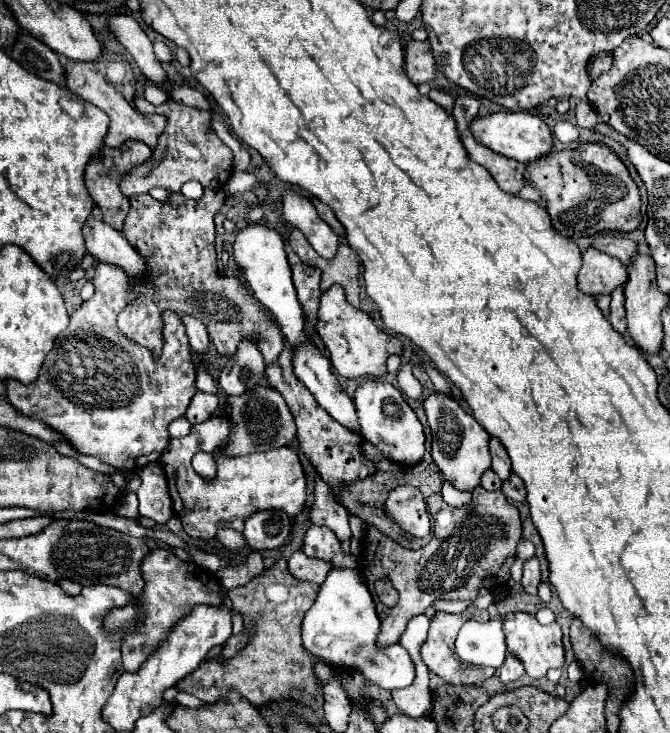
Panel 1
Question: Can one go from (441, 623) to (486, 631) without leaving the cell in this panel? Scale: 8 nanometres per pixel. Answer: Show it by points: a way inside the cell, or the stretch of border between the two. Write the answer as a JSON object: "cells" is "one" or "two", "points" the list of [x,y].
{"cells":"two","points":[[491,620],[489,622],[466,622],[456,638],[455,655],[465,663],[497,669]]}

